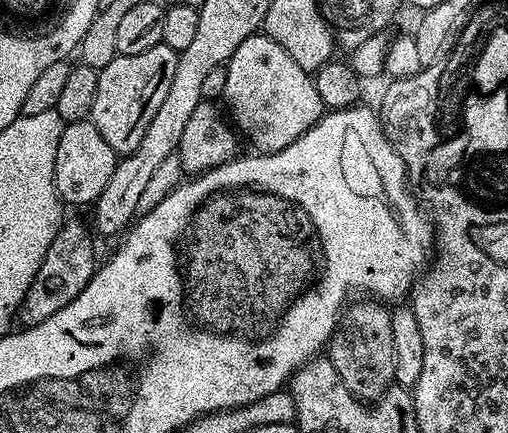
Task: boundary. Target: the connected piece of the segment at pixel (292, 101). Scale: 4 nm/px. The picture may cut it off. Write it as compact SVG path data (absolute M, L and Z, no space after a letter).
M254 35L243 39L229 57L224 71L224 108L240 136L244 140L246 137L257 153L279 151L322 116L323 106L312 76L270 37Z

